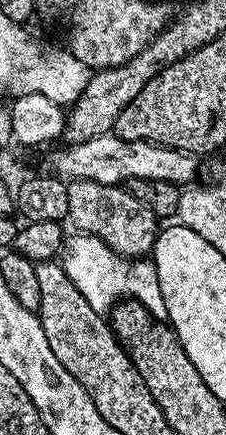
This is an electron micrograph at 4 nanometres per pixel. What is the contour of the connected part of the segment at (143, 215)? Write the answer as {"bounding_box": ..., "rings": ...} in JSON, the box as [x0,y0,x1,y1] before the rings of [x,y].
{"bounding_box":[68,181,160,259],"rings":[[[70,181],[68,184],[68,211],[70,212],[70,216],[68,218],[69,224],[74,224],[75,226],[73,228],[77,230],[77,232],[90,233],[94,237],[99,237],[113,253],[117,253],[119,257],[127,259],[142,257],[145,253],[147,256],[147,254],[149,254],[154,248],[155,236],[160,229],[160,218],[158,218],[151,209],[144,207],[144,203],[140,203],[140,199],[136,199],[133,195],[131,195],[129,188],[123,187],[122,185],[105,185],[104,183],[96,183],[95,181]]]}

